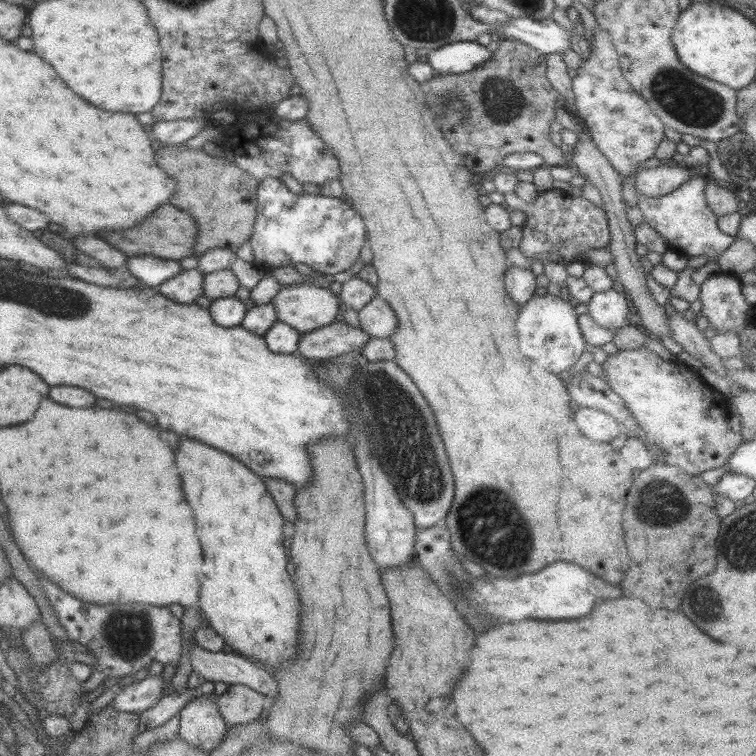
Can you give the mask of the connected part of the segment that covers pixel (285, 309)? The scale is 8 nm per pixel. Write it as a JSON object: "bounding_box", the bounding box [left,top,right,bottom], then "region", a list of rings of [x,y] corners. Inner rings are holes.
{"bounding_box":[270,283,340,333],"region":[[[313,283],[283,285],[270,302],[275,307],[276,321],[288,324],[300,333],[306,333],[333,323],[340,305],[338,296],[333,294],[331,289],[328,287],[319,288]]]}

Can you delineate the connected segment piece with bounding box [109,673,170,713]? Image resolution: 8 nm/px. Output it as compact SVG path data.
M161 673L146 675L142 680L121 687L109 706L121 712L140 713L151 707L163 694L169 692L169 684L161 681Z

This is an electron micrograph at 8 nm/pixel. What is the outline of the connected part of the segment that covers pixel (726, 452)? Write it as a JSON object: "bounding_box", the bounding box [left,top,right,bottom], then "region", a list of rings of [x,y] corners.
{"bounding_box":[601,343,742,476],"region":[[[645,343],[639,348],[618,349],[615,353],[607,355],[601,368],[607,386],[623,401],[628,414],[640,428],[635,437],[648,451],[652,450],[652,446],[660,450],[657,463],[680,468],[683,472],[695,476],[704,470],[723,466],[726,458],[742,443],[740,433],[733,432],[727,425],[727,399],[707,385],[692,367],[674,360],[662,360],[657,354],[649,351]]]}

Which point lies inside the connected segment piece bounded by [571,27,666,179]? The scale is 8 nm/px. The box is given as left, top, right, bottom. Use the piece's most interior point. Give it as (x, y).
(622, 126)

